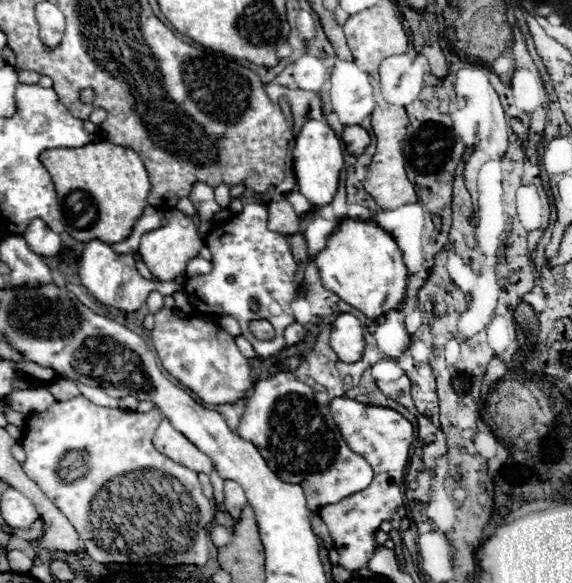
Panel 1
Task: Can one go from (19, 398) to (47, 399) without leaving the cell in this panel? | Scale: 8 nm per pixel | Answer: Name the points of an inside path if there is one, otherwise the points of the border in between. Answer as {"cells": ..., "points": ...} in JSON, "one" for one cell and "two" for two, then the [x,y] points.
{"cells":"one","points":[[47,397]]}

